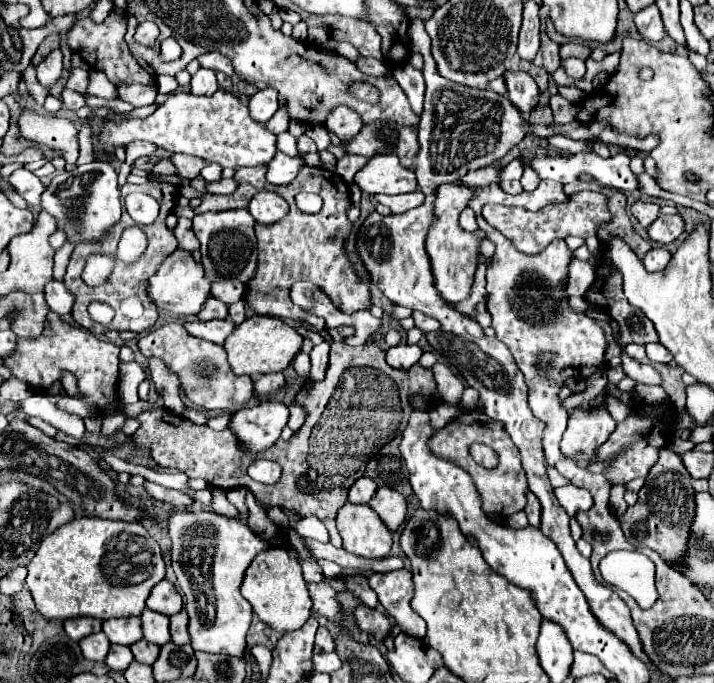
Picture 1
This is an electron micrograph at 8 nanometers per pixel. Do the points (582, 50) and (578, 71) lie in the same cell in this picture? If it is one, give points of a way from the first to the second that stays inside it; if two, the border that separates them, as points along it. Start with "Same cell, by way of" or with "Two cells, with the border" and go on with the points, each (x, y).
Two cells, with the border (561, 60), (567, 58), (578, 58), (585, 60)

